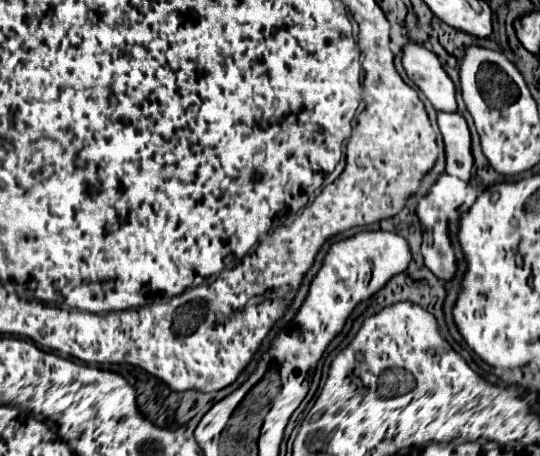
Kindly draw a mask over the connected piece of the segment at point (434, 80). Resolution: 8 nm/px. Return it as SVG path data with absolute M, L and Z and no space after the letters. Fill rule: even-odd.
M406 45L402 67L436 111L456 111L456 89L438 57L422 45Z

